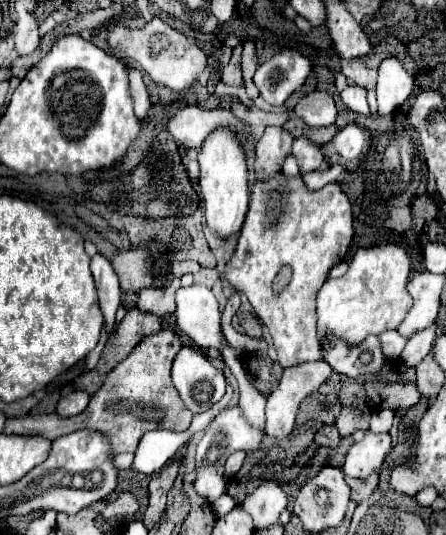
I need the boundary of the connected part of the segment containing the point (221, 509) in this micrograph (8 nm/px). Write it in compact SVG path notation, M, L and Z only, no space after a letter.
M222 495L218 501L212 503L212 509L214 509L214 513L216 513L218 517L224 517L224 515L230 513L234 507L236 507L236 501L234 501L230 495Z

